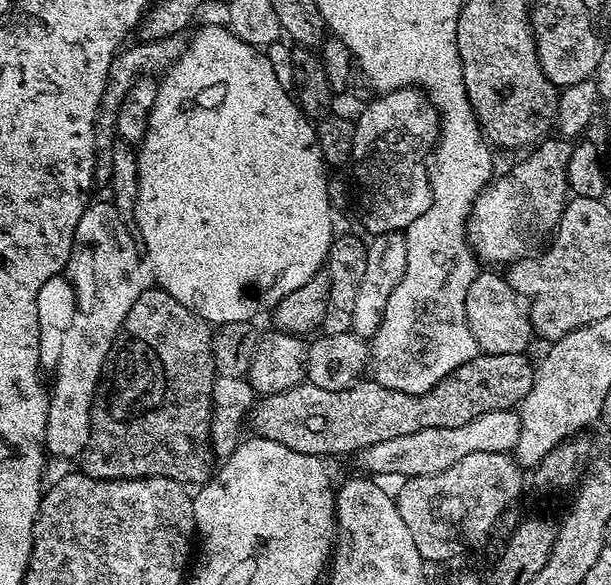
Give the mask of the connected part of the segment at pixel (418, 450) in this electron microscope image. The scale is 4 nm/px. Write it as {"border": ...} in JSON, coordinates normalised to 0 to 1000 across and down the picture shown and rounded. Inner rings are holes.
{"border":[[[846,699],[792,704],[792,711],[779,711],[779,718],[766,718],[766,725],[753,725],[753,732],[694,732],[687,738],[674,738],[674,745],[648,745],[643,752],[622,752],[622,759],[609,759],[596,766],[583,783],[606,814],[619,810],[653,810],[663,821],[681,814],[707,814],[727,807],[727,800],[740,800],[746,786],[759,786],[759,779],[773,779],[773,773],[812,773],[835,776],[845,752],[851,752],[851,718]]]}

